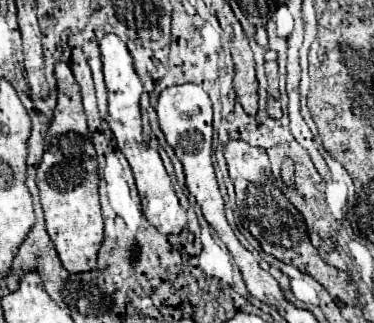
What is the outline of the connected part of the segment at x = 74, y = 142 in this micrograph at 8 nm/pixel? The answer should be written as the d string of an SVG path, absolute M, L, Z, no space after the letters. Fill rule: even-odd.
M56 63L54 73L58 81L58 103L54 107L52 125L44 137L46 149L44 159L36 169L36 185L40 189L46 231L64 269L82 273L96 267L96 253L104 237L98 201L98 161L80 101L80 87L66 63Z

